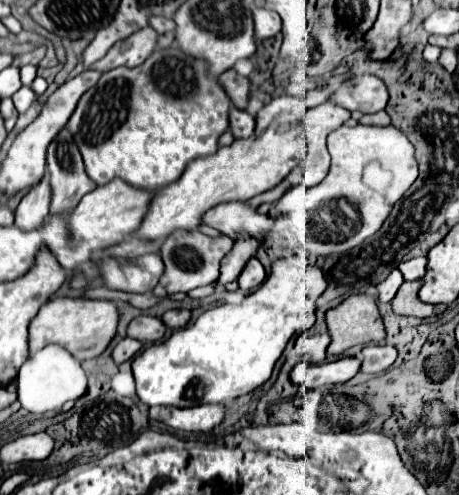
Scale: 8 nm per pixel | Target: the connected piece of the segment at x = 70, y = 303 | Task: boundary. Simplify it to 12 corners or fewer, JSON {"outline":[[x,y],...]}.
{"outline":[[55,298],[29,324],[31,354],[47,344],[79,362],[117,334],[115,302]]}

